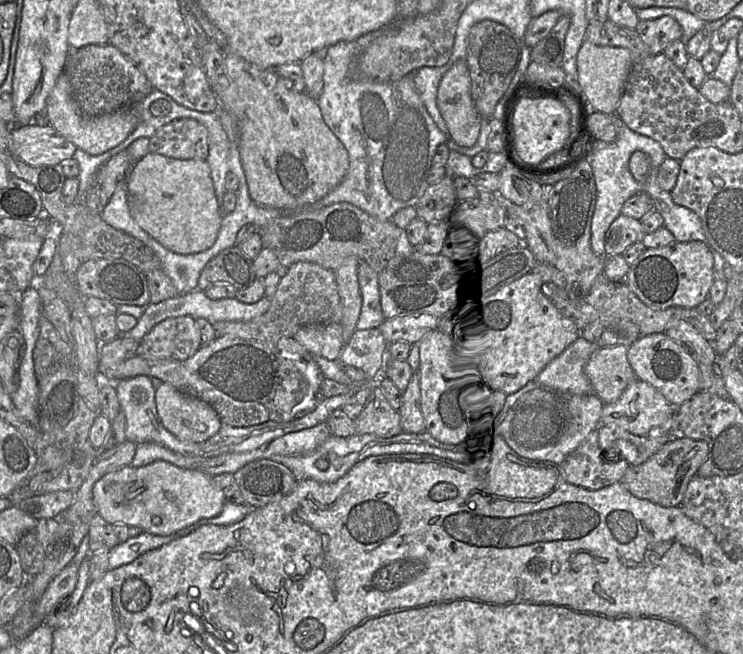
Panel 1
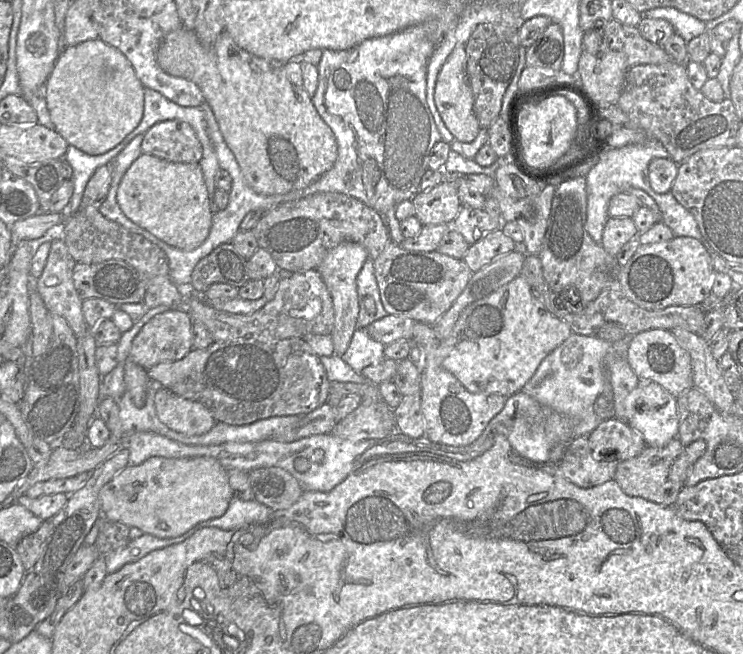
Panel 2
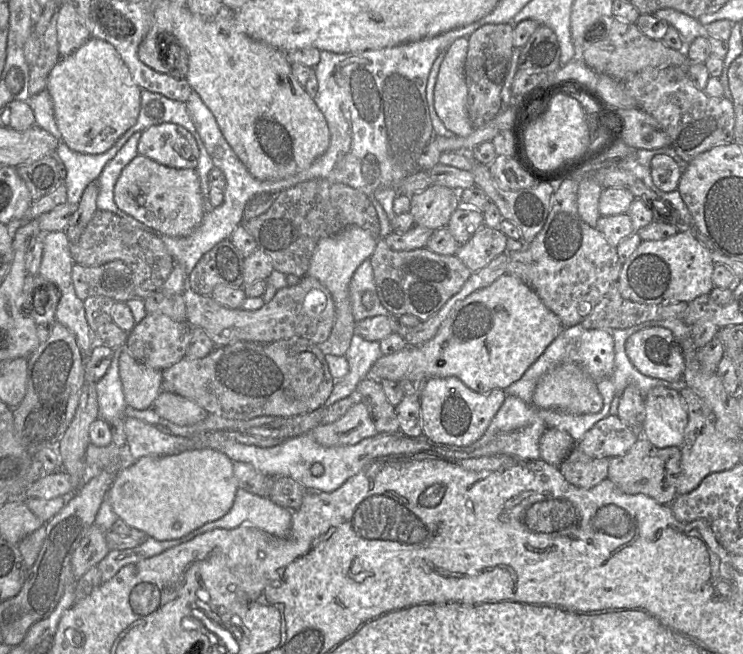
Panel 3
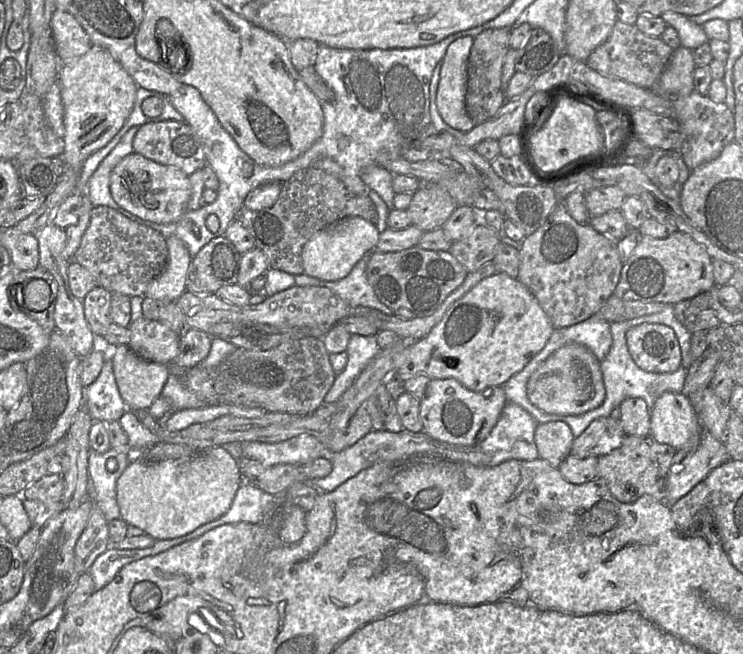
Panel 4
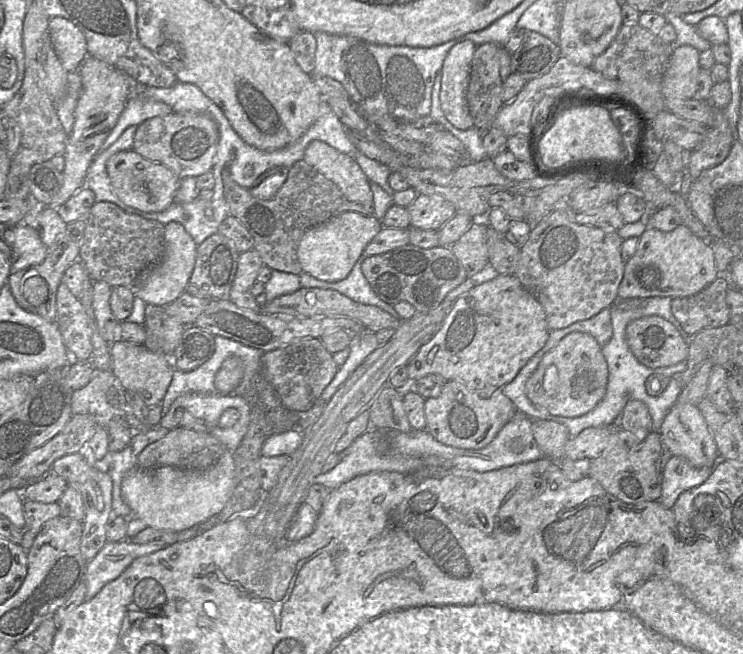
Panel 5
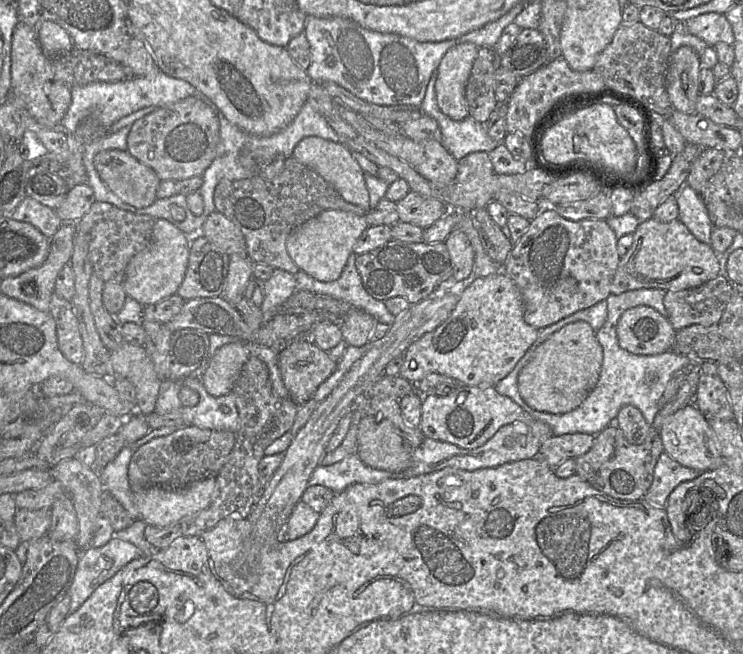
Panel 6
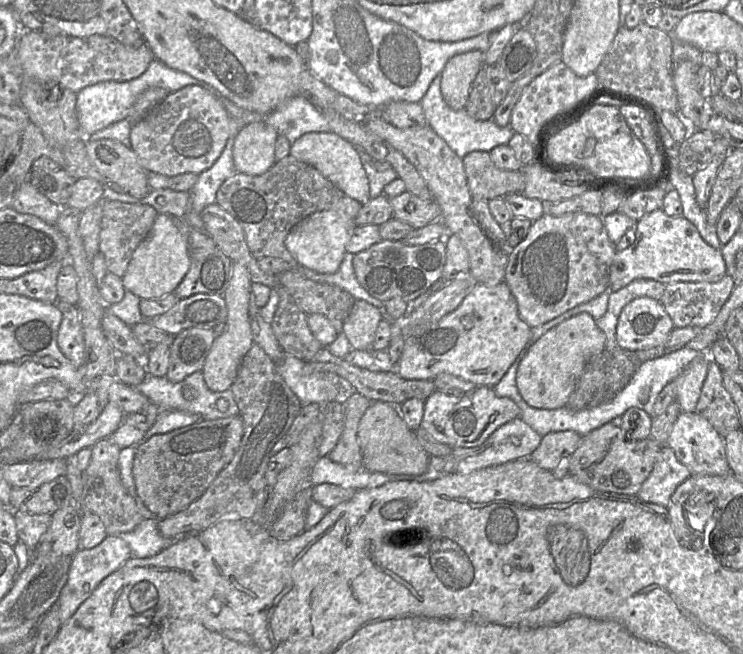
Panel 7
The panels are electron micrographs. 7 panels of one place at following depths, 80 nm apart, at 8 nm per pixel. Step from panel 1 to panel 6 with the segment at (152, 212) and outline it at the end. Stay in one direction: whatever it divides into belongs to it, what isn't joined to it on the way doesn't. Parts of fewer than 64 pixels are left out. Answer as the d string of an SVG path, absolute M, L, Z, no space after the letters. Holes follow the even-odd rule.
M102 150L93 161L103 182L126 204L145 208L155 202L160 178L127 150Z

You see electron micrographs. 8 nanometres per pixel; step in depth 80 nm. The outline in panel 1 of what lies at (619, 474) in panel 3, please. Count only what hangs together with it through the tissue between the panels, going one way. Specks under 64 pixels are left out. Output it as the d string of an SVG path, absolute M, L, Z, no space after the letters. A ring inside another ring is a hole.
M678 436L663 445L649 459L639 465L630 465L625 472L622 483L634 496L647 499L665 507L680 506L689 481L696 475L700 466L705 462L709 453L707 442L703 440L693 440L684 436Z

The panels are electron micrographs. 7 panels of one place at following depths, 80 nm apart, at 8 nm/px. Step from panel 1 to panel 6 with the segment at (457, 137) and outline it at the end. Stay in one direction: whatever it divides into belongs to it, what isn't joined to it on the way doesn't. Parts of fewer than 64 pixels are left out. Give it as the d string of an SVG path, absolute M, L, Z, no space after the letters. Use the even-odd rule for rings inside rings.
M461 43L451 47L437 68L436 99L441 111L449 118L460 121L469 116L466 86L478 47Z

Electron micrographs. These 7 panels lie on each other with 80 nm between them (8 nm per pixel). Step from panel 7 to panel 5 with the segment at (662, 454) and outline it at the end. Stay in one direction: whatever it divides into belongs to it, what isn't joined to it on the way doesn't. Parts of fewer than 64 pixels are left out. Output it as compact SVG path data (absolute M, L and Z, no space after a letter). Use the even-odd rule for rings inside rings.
M671 456L663 470L658 502L671 508L681 493L701 485L712 470L712 467L694 467L681 456Z

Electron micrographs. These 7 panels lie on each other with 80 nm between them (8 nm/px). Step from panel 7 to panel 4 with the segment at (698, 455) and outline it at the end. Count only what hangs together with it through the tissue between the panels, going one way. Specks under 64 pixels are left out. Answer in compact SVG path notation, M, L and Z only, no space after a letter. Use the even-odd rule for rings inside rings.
M673 392L662 393L650 411L650 435L661 444L668 444L679 450L688 443L698 442L702 430L700 422L689 398L684 394Z

